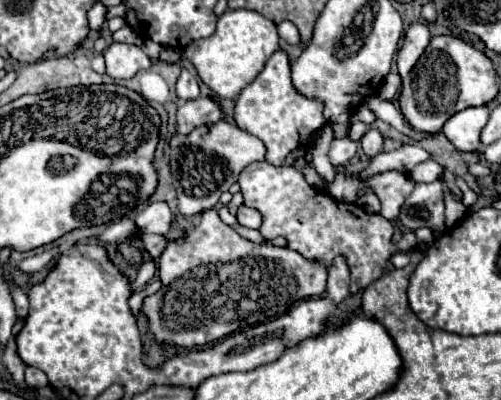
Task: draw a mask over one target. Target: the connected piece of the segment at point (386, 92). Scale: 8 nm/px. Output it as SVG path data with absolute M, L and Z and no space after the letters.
M389 73L382 82L378 96L385 101L392 101L401 88L401 77L399 74Z

